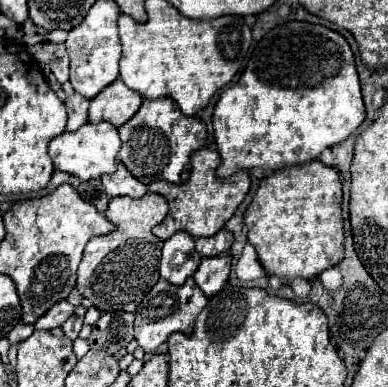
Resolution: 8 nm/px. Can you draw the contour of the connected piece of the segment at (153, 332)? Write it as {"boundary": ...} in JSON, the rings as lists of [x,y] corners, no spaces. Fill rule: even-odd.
{"boundary":[[[160,279],[152,291],[148,291],[148,295],[144,297],[144,301],[140,301],[140,307],[134,311],[134,339],[138,341],[138,345],[144,351],[156,351],[158,345],[162,345],[170,333],[186,333],[190,335],[194,329],[194,321],[200,315],[200,311],[204,309],[204,305],[208,303],[206,295],[200,291],[200,287],[196,287],[194,279],[186,279],[184,285],[172,285],[166,279]]]}

